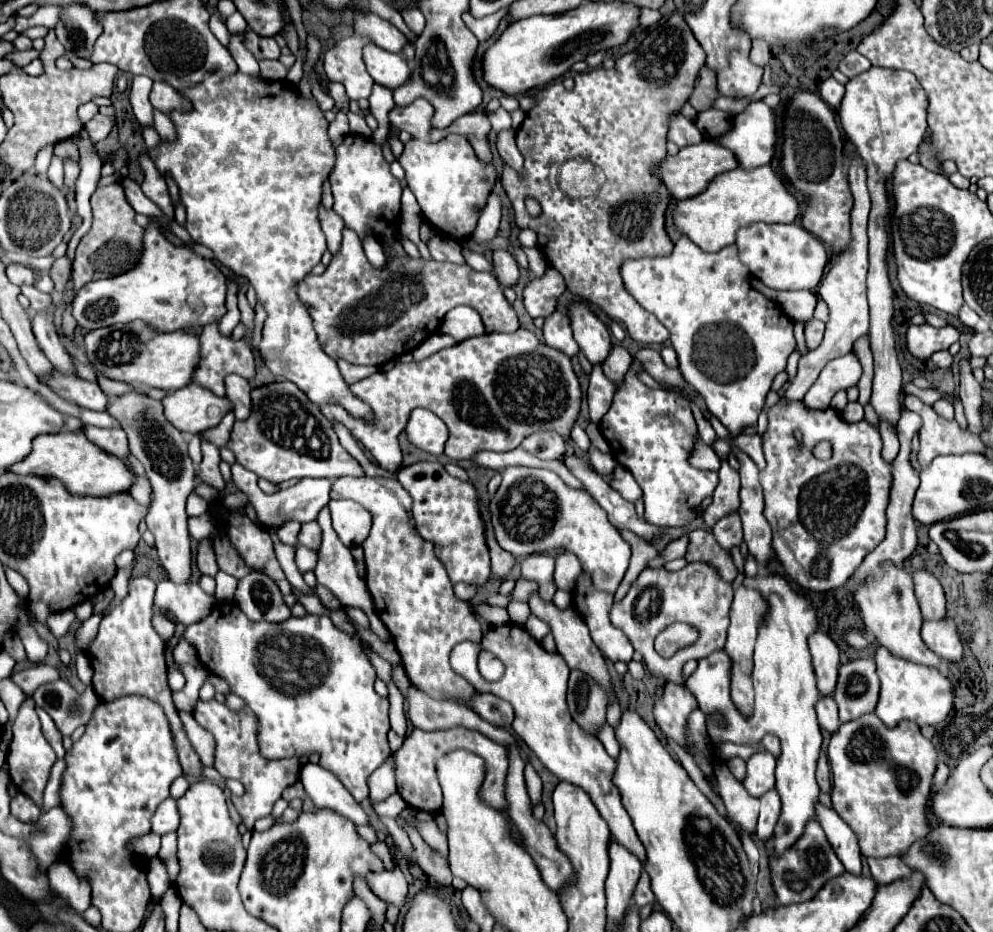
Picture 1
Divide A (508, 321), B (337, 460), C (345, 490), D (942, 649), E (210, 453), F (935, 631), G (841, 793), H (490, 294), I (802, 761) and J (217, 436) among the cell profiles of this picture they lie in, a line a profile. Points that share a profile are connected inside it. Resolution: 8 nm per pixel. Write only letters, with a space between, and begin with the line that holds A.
A H
B
C
D F
E
G
I
J

